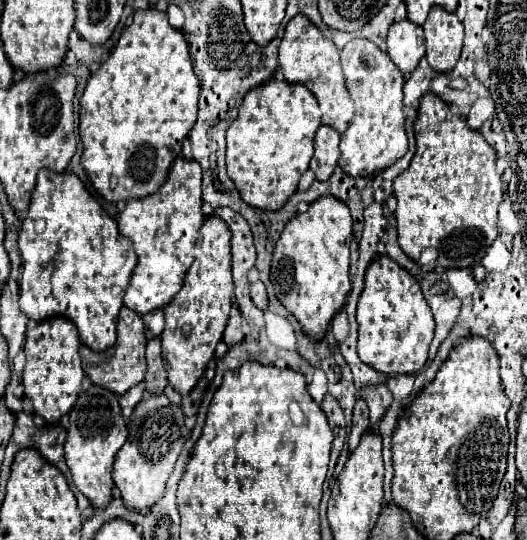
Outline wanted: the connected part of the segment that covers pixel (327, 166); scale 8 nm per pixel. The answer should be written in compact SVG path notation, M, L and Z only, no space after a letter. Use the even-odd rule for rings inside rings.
M322 125L316 133L314 157L310 161L310 169L314 171L318 181L326 181L332 175L340 155L338 145L340 145L340 135L332 127Z

